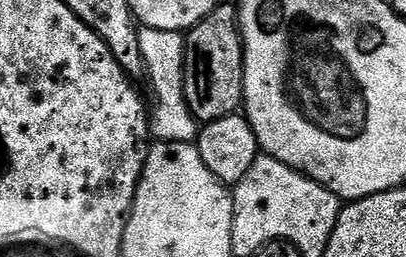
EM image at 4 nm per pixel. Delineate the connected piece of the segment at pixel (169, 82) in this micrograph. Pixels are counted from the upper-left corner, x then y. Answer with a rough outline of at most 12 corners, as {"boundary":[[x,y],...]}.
{"boundary":[[139,26],[155,142],[201,129],[185,100],[186,37]]}

